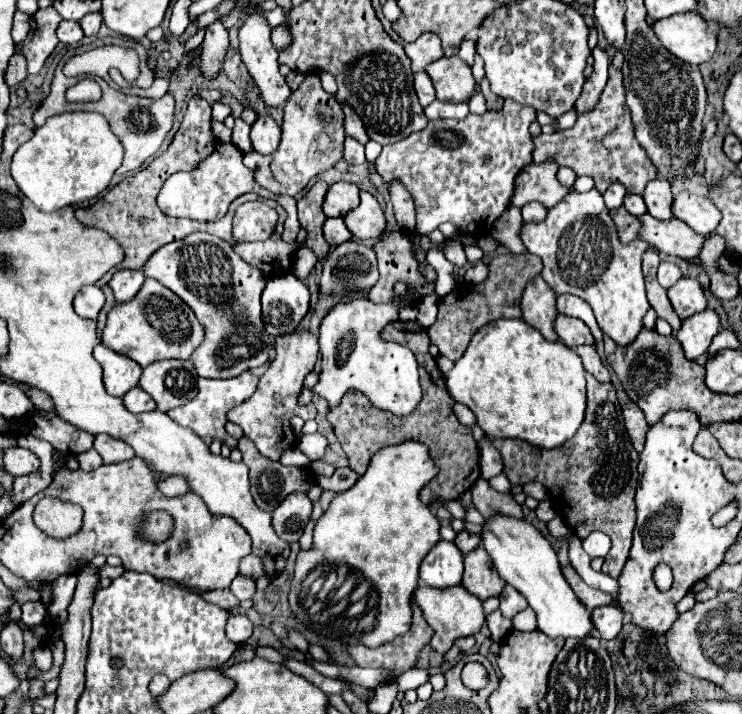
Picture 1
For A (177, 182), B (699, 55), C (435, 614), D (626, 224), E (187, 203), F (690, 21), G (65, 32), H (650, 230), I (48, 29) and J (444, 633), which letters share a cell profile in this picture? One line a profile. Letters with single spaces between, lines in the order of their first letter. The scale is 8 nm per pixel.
A E
B F
C J
D
G
H
I

